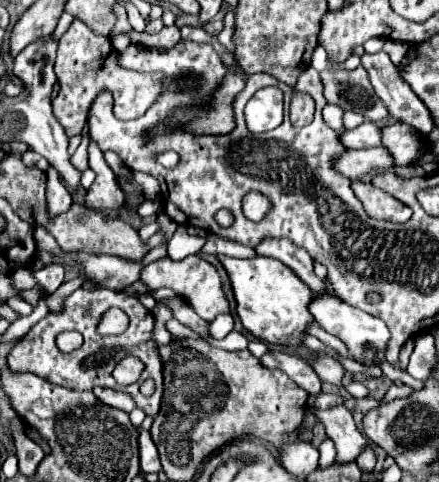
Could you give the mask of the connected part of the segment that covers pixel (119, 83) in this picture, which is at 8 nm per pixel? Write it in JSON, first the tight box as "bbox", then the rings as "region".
{"bbox":[54,19,164,135],"region":[[[74,19],[68,31],[60,37],[58,45],[58,57],[56,57],[56,75],[60,91],[54,105],[54,115],[60,121],[60,125],[66,129],[66,135],[78,135],[82,133],[88,109],[94,103],[96,95],[102,91],[110,91],[116,105],[116,117],[122,117],[124,121],[140,117],[164,91],[164,73],[138,73],[128,71],[118,63],[118,51],[112,47],[110,39],[102,39],[94,35],[80,19]]]}

